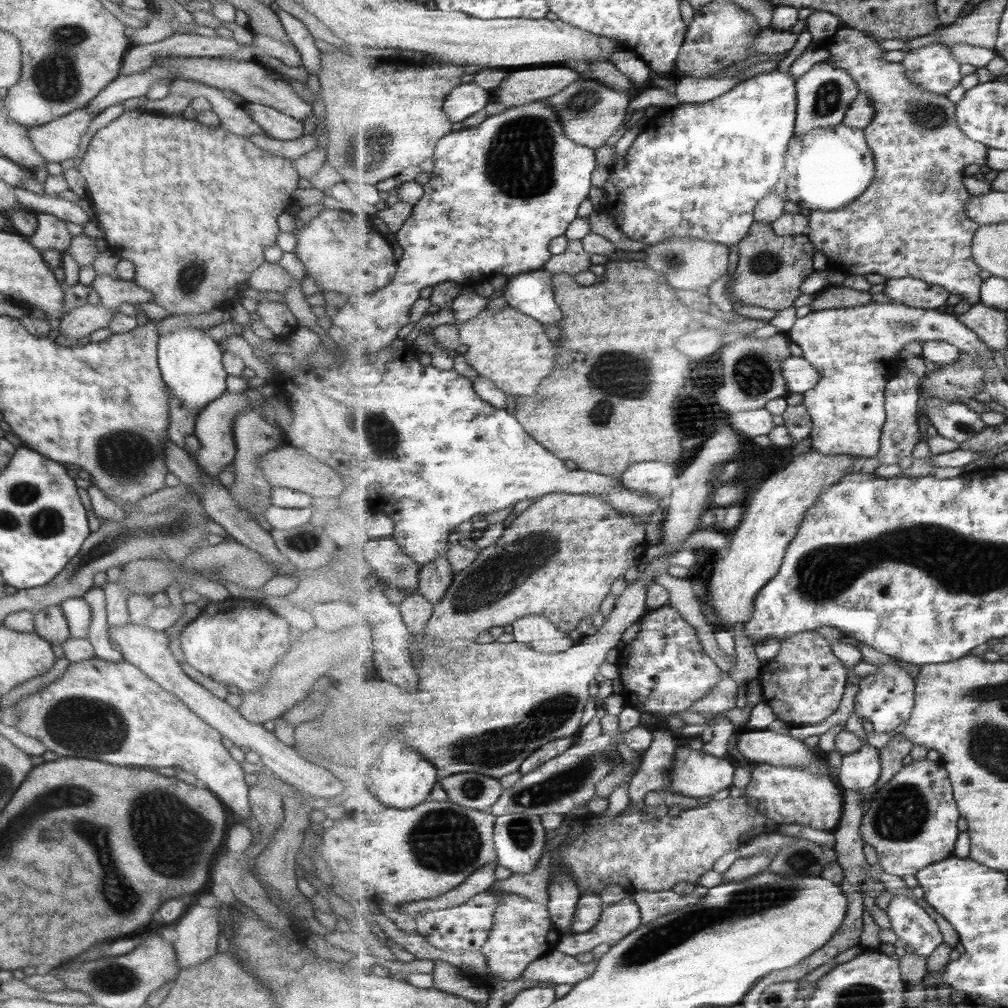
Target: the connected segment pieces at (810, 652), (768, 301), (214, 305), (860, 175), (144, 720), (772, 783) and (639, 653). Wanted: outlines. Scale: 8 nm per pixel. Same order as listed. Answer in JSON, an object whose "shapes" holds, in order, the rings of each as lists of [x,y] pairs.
{"shapes":[[[[820,632],[801,633],[783,642],[782,653],[776,661],[763,665],[760,678],[764,700],[786,723],[793,726],[820,724],[839,711],[850,684],[850,672],[856,672],[864,679],[878,675],[880,667],[863,660],[850,671],[834,653],[830,640],[826,640]]],[[[756,222],[749,235],[739,244],[740,263],[735,275],[727,284],[726,295],[734,302],[784,310],[794,306],[803,294],[804,282],[816,274],[818,248],[811,237],[800,235],[780,236],[772,224]]],[[[136,109],[134,111],[124,111],[121,116],[112,120],[108,126],[96,131],[92,136],[90,145],[86,150],[82,160],[75,167],[85,178],[88,185],[88,200],[96,207],[96,218],[101,226],[104,227],[106,236],[103,238],[107,242],[107,248],[119,258],[131,260],[136,268],[136,278],[133,282],[144,290],[151,292],[153,303],[166,308],[169,316],[176,314],[204,314],[210,310],[228,309],[232,302],[230,290],[238,291],[244,287],[250,279],[250,275],[260,265],[267,262],[265,250],[269,246],[276,244],[278,232],[280,232],[277,219],[292,207],[294,192],[299,188],[298,181],[300,176],[296,173],[294,164],[289,159],[278,157],[266,153],[250,138],[236,136],[223,128],[212,128],[200,124],[197,120],[186,120],[182,116],[171,115],[152,115],[145,110]]],[[[842,123],[795,137],[787,155],[785,177],[789,200],[803,210],[826,212],[852,205],[868,192],[876,178],[876,152],[868,143],[867,130]]],[[[93,657],[70,663],[62,678],[24,697],[16,706],[19,712],[18,730],[37,738],[48,751],[60,757],[88,758],[126,768],[171,766],[185,770],[196,776],[200,785],[211,790],[230,810],[240,815],[244,823],[248,820],[251,806],[245,772],[223,746],[219,732],[131,662],[108,662]]],[[[759,764],[753,767],[753,779],[745,794],[759,800],[762,814],[780,824],[802,824],[835,832],[844,818],[844,788],[830,775],[812,772],[806,767]]],[[[668,604],[651,610],[642,623],[642,633],[620,651],[616,665],[626,693],[627,705],[642,712],[684,712],[695,702],[706,698],[725,678],[720,665],[711,658],[700,640],[698,630],[682,616],[680,610]]]]}

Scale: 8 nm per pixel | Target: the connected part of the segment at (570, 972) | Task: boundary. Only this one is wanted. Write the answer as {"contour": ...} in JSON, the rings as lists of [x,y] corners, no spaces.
{"contour":[[[554,950],[545,957],[535,960],[523,972],[521,978],[530,982],[554,982],[554,984],[578,985],[579,982],[592,978],[598,970],[599,963],[590,962],[586,964],[580,962],[578,957]]]}

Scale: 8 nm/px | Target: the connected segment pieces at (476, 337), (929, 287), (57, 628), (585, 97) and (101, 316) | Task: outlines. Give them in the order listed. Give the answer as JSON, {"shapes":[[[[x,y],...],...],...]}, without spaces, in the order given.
{"shapes":[[[[509,305],[498,314],[485,310],[478,318],[459,325],[463,344],[469,349],[464,354],[480,375],[491,378],[504,392],[514,397],[533,397],[539,386],[554,372],[557,354],[554,341],[546,334],[543,323],[532,315]]],[[[911,277],[888,280],[884,292],[890,299],[923,309],[947,305],[952,295],[944,286]]],[[[55,605],[36,613],[34,633],[52,647],[63,646],[71,638],[68,621],[62,615],[60,606]]],[[[584,78],[555,97],[550,97],[547,102],[555,106],[555,111],[568,132],[568,138],[584,147],[596,150],[606,146],[608,140],[616,135],[618,128],[628,122],[626,116],[631,99],[630,95],[614,90],[602,81]]],[[[86,301],[78,308],[70,309],[62,318],[60,334],[79,339],[89,336],[99,328],[106,328],[115,315],[104,303],[92,305]]]]}

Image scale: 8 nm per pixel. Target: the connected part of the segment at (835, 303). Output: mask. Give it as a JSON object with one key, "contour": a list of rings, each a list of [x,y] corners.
{"contour":[[[828,286],[811,304],[812,310],[840,309],[864,306],[872,302],[872,292],[855,290],[844,286]]]}

